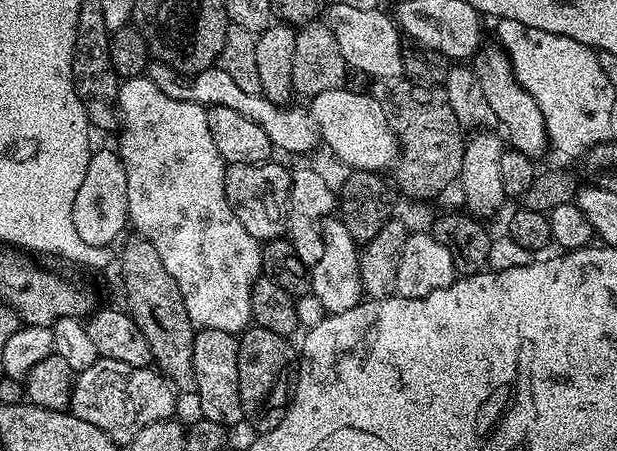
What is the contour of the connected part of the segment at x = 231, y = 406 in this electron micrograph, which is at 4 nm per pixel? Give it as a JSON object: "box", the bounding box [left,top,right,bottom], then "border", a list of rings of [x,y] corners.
{"box":[193,328,245,429],"border":[[[200,328],[193,337],[193,381],[197,387],[197,407],[200,418],[207,421],[219,421],[226,429],[233,429],[237,422],[245,419],[243,401],[239,397],[239,345],[238,336],[227,333],[223,329]]]}

